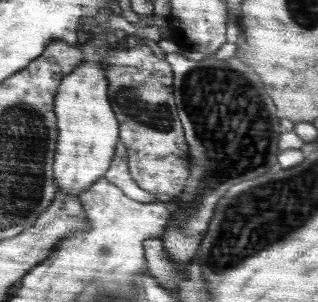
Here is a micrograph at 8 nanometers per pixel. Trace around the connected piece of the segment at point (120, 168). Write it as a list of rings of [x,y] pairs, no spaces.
[[[123,143],[116,146],[116,158],[113,159],[113,168],[109,167],[109,176],[103,176],[111,184],[118,186],[128,197],[142,203],[152,203],[157,201],[155,192],[143,190],[131,176],[127,161],[128,150]]]

